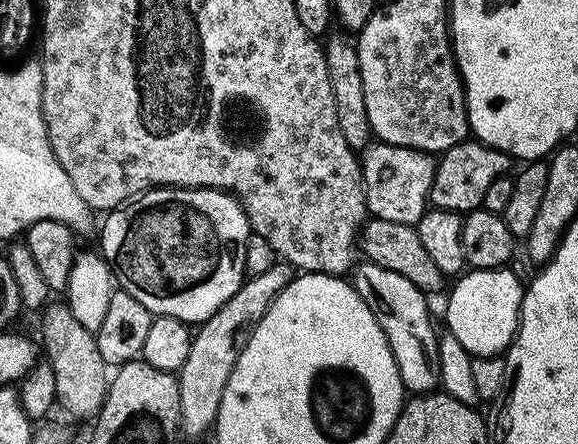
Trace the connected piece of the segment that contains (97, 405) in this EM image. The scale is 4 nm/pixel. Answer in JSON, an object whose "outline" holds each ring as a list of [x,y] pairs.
{"outline":[[[66,303],[54,304],[42,313],[41,352],[49,366],[53,366],[53,379],[57,381],[55,399],[58,407],[63,407],[71,416],[94,418],[99,415],[107,397],[109,365],[101,358],[101,350],[97,350],[95,333],[85,330],[85,326],[81,326],[81,322],[73,318],[73,310],[69,310]]]}

